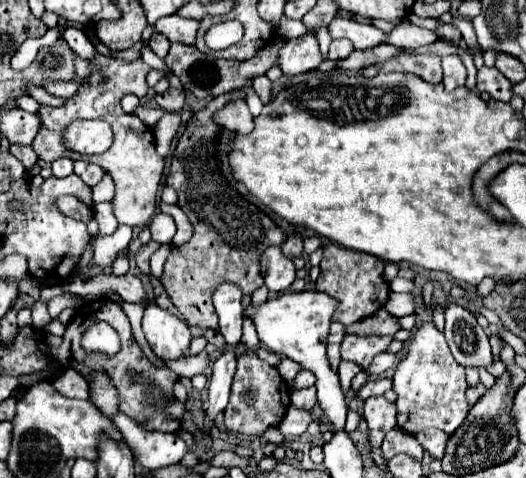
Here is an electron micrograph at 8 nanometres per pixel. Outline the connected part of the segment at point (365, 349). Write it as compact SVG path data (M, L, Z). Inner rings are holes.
M349 335L341 343L341 357L345 361L353 361L367 369L377 353L383 353L385 347L393 341L393 337L355 337Z

